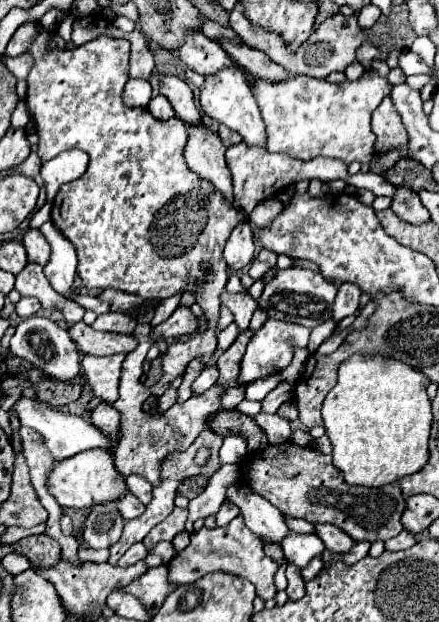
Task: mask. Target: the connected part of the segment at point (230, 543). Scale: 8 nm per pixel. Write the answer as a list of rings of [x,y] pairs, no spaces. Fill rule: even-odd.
[[[238,516],[234,518],[226,528],[202,528],[190,536],[190,544],[186,550],[178,552],[170,564],[168,564],[168,582],[174,586],[180,584],[192,584],[198,578],[210,574],[210,572],[228,572],[240,578],[250,580],[256,586],[256,594],[262,600],[270,600],[276,594],[276,584],[274,584],[274,574],[278,572],[278,562],[268,558],[262,550],[262,540],[252,534],[252,530],[246,528],[244,520]]]

